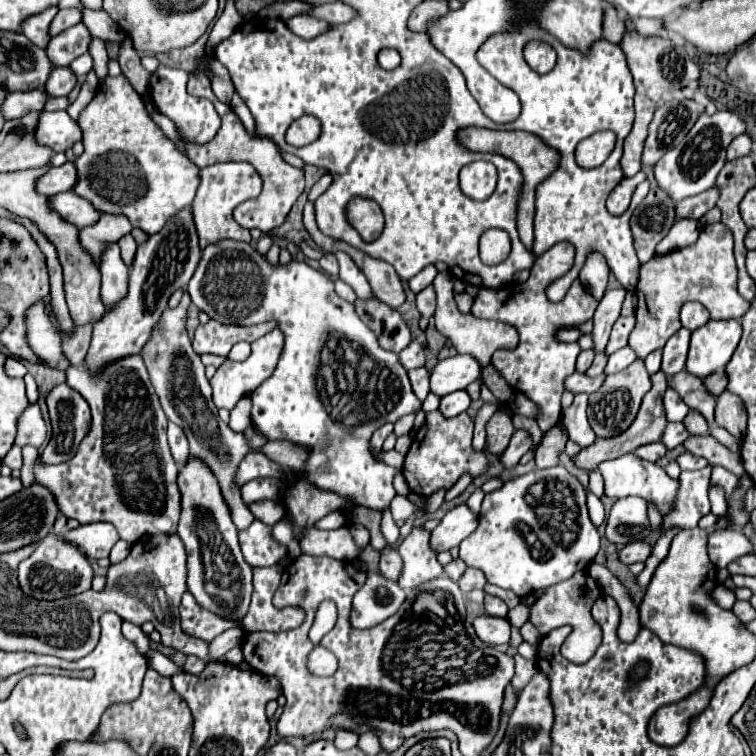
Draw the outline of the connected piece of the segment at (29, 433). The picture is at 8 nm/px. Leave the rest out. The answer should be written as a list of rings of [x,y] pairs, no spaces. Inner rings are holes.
[[[38,404],[28,406],[26,414],[22,414],[22,420],[18,422],[18,438],[14,444],[18,444],[18,446],[32,444],[32,446],[40,448],[44,438],[46,438],[46,426],[44,426],[42,414],[40,414],[40,408],[38,408]]]

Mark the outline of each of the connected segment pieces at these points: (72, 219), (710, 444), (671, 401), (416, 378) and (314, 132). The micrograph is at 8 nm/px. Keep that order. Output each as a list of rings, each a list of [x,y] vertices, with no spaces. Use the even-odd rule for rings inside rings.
[[[70,190],[50,196],[48,206],[56,214],[60,214],[62,220],[66,220],[68,224],[74,224],[78,228],[90,226],[90,222],[96,222],[100,218],[98,210],[94,210],[94,206],[90,206],[90,202],[86,202],[84,198],[78,198]]]
[[[710,434],[688,438],[688,440],[684,442],[684,446],[686,446],[686,450],[692,452],[694,456],[704,456],[710,464],[724,466],[724,468],[728,468],[730,472],[734,472],[738,478],[744,474],[740,456],[734,454],[734,452],[730,452],[726,446],[722,446],[722,444],[720,444],[716,438],[712,438]]]
[[[668,388],[664,394],[664,410],[666,410],[668,422],[682,422],[690,408],[678,398],[678,394],[674,394],[674,390]]]
[[[418,368],[418,370],[408,372],[408,376],[410,376],[412,390],[418,396],[418,400],[424,400],[428,396],[428,378],[430,378],[430,372],[426,368]]]
[[[302,116],[302,118],[298,118],[298,122],[292,122],[292,126],[288,128],[288,134],[290,134],[290,144],[294,144],[294,146],[306,146],[306,144],[310,144],[310,142],[314,142],[318,136],[320,136],[320,130],[322,130],[322,126],[320,126],[320,122],[318,122],[318,118],[312,118],[312,116]],[[292,134],[302,134],[302,140],[296,144],[296,142],[292,142]]]

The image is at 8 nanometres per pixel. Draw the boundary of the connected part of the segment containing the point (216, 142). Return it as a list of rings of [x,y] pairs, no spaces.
[[[190,72],[188,92],[190,92],[192,96],[208,98],[208,100],[214,104],[216,112],[220,114],[220,118],[222,118],[222,126],[220,126],[218,134],[216,134],[210,142],[198,146],[196,150],[188,150],[190,160],[192,160],[196,166],[212,166],[212,164],[218,164],[218,162],[248,162],[248,164],[252,164],[252,166],[256,168],[256,172],[260,174],[260,178],[264,180],[264,188],[262,188],[262,192],[260,192],[258,198],[246,200],[246,202],[242,202],[242,204],[238,204],[238,206],[234,208],[234,220],[236,220],[240,226],[248,228],[248,230],[250,230],[250,228],[260,228],[264,234],[280,228],[280,226],[284,224],[284,220],[286,220],[292,204],[298,200],[298,196],[300,196],[302,190],[304,190],[304,172],[302,172],[300,168],[292,168],[290,164],[286,164],[286,162],[282,160],[280,152],[276,150],[276,146],[272,144],[272,140],[252,138],[252,136],[246,132],[246,128],[242,126],[240,118],[234,114],[234,110],[232,110],[230,106],[222,104],[222,102],[214,96],[214,92],[212,92],[212,88],[210,88],[210,80],[208,80],[204,74],[200,74],[200,72]]]

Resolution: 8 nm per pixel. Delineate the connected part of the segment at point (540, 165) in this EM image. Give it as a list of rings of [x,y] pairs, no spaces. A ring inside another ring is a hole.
[[[470,126],[470,128],[462,128],[458,130],[458,142],[470,150],[470,152],[492,152],[492,154],[500,154],[500,156],[506,156],[510,160],[514,160],[522,172],[524,182],[522,182],[522,190],[520,190],[520,206],[518,208],[524,208],[526,212],[520,212],[518,216],[518,230],[530,230],[530,218],[534,218],[534,212],[530,208],[526,208],[528,204],[522,202],[522,200],[528,200],[528,196],[534,196],[534,188],[536,184],[546,178],[546,174],[554,172],[554,166],[558,166],[558,156],[554,154],[554,150],[550,150],[548,146],[542,146],[542,142],[536,142],[538,138],[534,138],[532,134],[526,134],[526,132],[494,132],[494,130],[486,130],[486,128],[476,128],[476,126]],[[528,176],[534,176],[534,182],[528,180]]]

